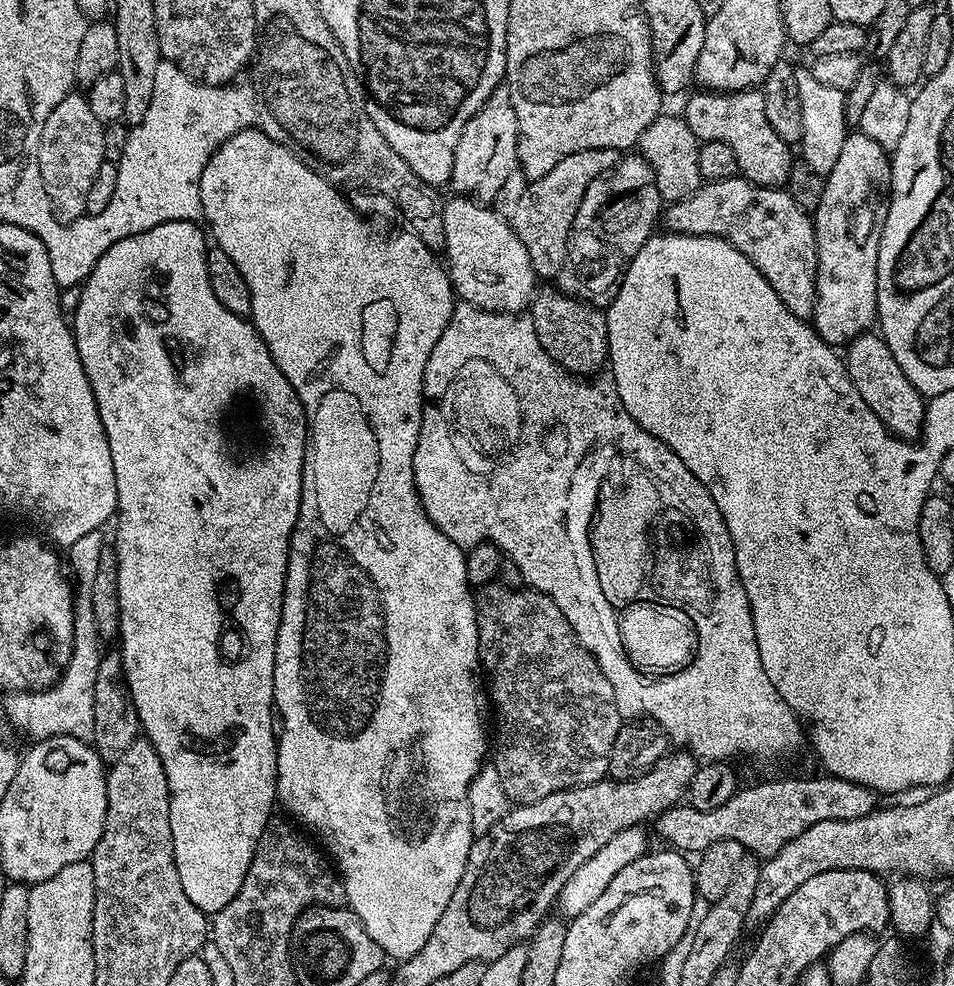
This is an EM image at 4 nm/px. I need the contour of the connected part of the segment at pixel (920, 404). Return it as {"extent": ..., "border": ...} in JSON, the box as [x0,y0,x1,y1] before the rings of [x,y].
{"extent":[842,330,926,442],"border":[[[872,330],[855,336],[846,346],[842,359],[848,368],[850,382],[854,382],[854,390],[858,390],[858,394],[862,394],[862,402],[866,402],[866,406],[870,406],[870,410],[874,410],[874,414],[878,414],[878,418],[888,427],[888,431],[892,435],[909,442],[915,441],[921,435],[924,427],[926,400],[910,382],[910,378],[906,378],[906,374],[902,374],[902,366],[898,366],[894,354],[890,354],[890,346],[886,346],[883,336]]]}

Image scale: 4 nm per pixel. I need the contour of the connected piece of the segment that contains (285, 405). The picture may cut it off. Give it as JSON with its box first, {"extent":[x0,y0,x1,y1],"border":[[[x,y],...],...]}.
{"extent":[70,220,308,914],"border":[[[171,220],[171,221],[170,221],[170,222],[162,222],[162,223],[161,223],[161,224],[159,224],[159,225],[158,225],[158,226],[154,226],[154,227],[153,227],[153,228],[151,228],[151,229],[150,229],[150,230],[142,230],[142,234],[134,234],[134,235],[133,235],[133,236],[127,236],[127,237],[126,237],[126,238],[122,238],[122,239],[121,239],[121,240],[119,240],[119,241],[118,241],[118,242],[114,242],[114,246],[110,246],[110,250],[106,250],[106,254],[102,254],[102,258],[98,258],[98,262],[97,262],[97,263],[96,263],[96,265],[95,265],[95,266],[94,266],[94,270],[90,270],[90,274],[89,274],[89,275],[88,275],[88,276],[87,276],[87,277],[86,277],[86,279],[85,279],[85,280],[84,280],[84,282],[83,282],[83,284],[81,284],[81,285],[79,285],[79,288],[78,288],[78,292],[80,292],[80,301],[78,301],[78,302],[77,302],[77,304],[76,304],[76,317],[74,317],[74,318],[73,318],[73,317],[71,317],[71,320],[70,320],[70,327],[71,327],[71,329],[72,329],[72,334],[73,334],[73,336],[75,336],[75,338],[76,338],[76,345],[77,345],[77,346],[78,346],[78,358],[82,358],[82,366],[83,366],[83,367],[84,367],[84,369],[85,369],[85,370],[86,370],[86,378],[87,378],[87,379],[88,379],[88,381],[89,381],[89,382],[90,382],[90,386],[91,386],[91,387],[92,387],[92,389],[93,389],[93,390],[94,390],[94,398],[95,398],[95,399],[96,399],[96,401],[97,401],[97,402],[98,402],[98,414],[99,414],[99,415],[100,415],[100,417],[101,417],[101,418],[102,418],[102,426],[103,426],[103,427],[104,427],[104,429],[105,429],[105,430],[106,430],[106,442],[110,442],[110,458],[111,458],[111,460],[113,460],[113,462],[114,462],[114,482],[115,482],[115,483],[116,483],[116,510],[117,510],[117,513],[116,513],[116,515],[115,515],[115,517],[114,517],[114,525],[115,525],[115,524],[116,524],[116,541],[114,541],[114,547],[115,547],[115,549],[116,549],[116,557],[117,557],[117,558],[118,558],[118,602],[119,602],[119,603],[120,603],[120,635],[119,635],[119,637],[118,637],[118,651],[119,651],[119,654],[120,654],[120,657],[121,657],[121,658],[122,658],[122,662],[123,662],[123,663],[124,663],[124,681],[126,681],[126,682],[127,682],[127,683],[128,683],[128,689],[129,689],[129,690],[130,690],[130,694],[131,694],[131,695],[132,695],[132,701],[133,701],[133,702],[134,702],[134,706],[135,706],[135,707],[136,707],[136,713],[137,713],[137,714],[138,714],[138,718],[139,718],[139,719],[140,719],[140,727],[141,727],[141,729],[142,729],[142,732],[143,732],[143,735],[144,735],[144,736],[145,736],[145,737],[146,737],[146,739],[148,739],[148,740],[149,740],[149,742],[150,742],[150,743],[152,743],[152,745],[153,745],[153,746],[154,746],[154,750],[155,750],[155,751],[156,751],[156,753],[157,753],[157,754],[158,754],[158,758],[159,758],[159,759],[160,759],[160,761],[161,761],[161,762],[162,762],[162,770],[166,770],[166,782],[167,782],[167,783],[168,783],[168,785],[169,785],[169,786],[170,786],[170,834],[171,834],[171,835],[172,835],[172,841],[173,841],[173,842],[174,842],[174,862],[175,862],[175,863],[176,863],[176,865],[177,865],[177,866],[178,866],[178,878],[182,878],[182,890],[186,890],[186,898],[190,898],[190,902],[194,902],[194,906],[198,906],[198,910],[199,910],[199,911],[200,911],[200,912],[203,912],[203,913],[205,913],[205,914],[215,914],[215,913],[218,913],[218,912],[220,912],[220,911],[222,911],[222,910],[223,910],[223,909],[224,909],[224,907],[225,907],[225,906],[227,906],[227,904],[229,904],[229,902],[230,902],[230,901],[231,901],[231,900],[232,900],[232,899],[233,899],[233,898],[234,898],[234,894],[238,894],[238,890],[239,890],[239,889],[240,889],[240,887],[241,887],[241,886],[242,886],[242,882],[243,882],[243,881],[244,881],[244,879],[245,879],[245,878],[246,878],[246,870],[250,870],[250,862],[251,862],[251,861],[252,861],[252,859],[253,859],[253,858],[254,858],[254,850],[255,850],[255,849],[256,849],[256,847],[257,847],[257,846],[258,846],[258,838],[262,838],[262,830],[266,830],[266,826],[267,826],[267,825],[268,825],[268,821],[269,821],[269,820],[271,820],[271,819],[273,819],[273,816],[274,816],[274,812],[272,812],[272,804],[273,804],[273,808],[274,808],[274,805],[275,805],[275,804],[276,804],[276,803],[277,803],[277,798],[276,798],[276,745],[277,745],[277,743],[278,743],[278,728],[277,728],[277,725],[276,725],[276,724],[275,724],[275,723],[274,723],[274,654],[275,654],[275,653],[276,653],[276,639],[277,639],[277,638],[278,638],[278,626],[279,626],[279,625],[280,625],[280,619],[281,619],[281,618],[282,618],[282,606],[283,606],[283,605],[284,605],[284,583],[285,583],[285,582],[286,582],[286,574],[287,574],[287,573],[288,573],[288,551],[289,551],[289,550],[290,550],[290,542],[291,542],[291,541],[292,541],[292,531],[293,531],[293,530],[294,530],[294,526],[295,526],[295,525],[296,525],[296,523],[297,523],[297,522],[298,522],[298,510],[299,510],[299,509],[300,509],[300,495],[301,495],[301,494],[302,494],[302,470],[303,470],[303,469],[304,469],[304,448],[305,448],[305,447],[306,447],[306,446],[307,446],[307,444],[308,444],[308,420],[307,420],[307,419],[306,419],[306,418],[305,418],[305,416],[304,416],[304,407],[302,407],[302,406],[301,406],[301,405],[300,405],[300,399],[299,399],[299,398],[298,398],[298,396],[297,396],[297,394],[296,394],[296,392],[295,392],[295,390],[294,390],[294,389],[292,389],[292,387],[291,387],[291,386],[290,386],[290,382],[286,382],[286,374],[282,374],[282,372],[281,372],[281,371],[278,371],[278,370],[276,370],[276,363],[275,363],[275,362],[274,362],[274,358],[273,358],[273,357],[272,357],[272,355],[271,355],[271,354],[270,354],[270,350],[269,350],[269,349],[268,349],[268,347],[267,347],[267,346],[266,346],[266,342],[265,342],[265,341],[264,341],[264,339],[263,339],[263,338],[261,338],[261,337],[260,337],[260,335],[259,335],[259,334],[258,334],[258,330],[257,330],[257,329],[256,329],[256,327],[255,327],[255,326],[254,326],[254,325],[252,325],[252,322],[251,322],[251,319],[248,319],[248,318],[245,318],[245,317],[242,317],[242,316],[239,316],[239,315],[238,315],[238,314],[230,314],[230,310],[226,310],[226,306],[222,306],[222,302],[218,302],[218,298],[214,298],[214,290],[213,290],[213,289],[212,289],[212,287],[211,287],[211,286],[210,286],[210,278],[209,278],[209,277],[208,277],[208,249],[209,249],[209,247],[210,247],[210,244],[209,244],[209,241],[208,241],[208,240],[207,240],[207,239],[206,239],[206,232],[205,232],[205,229],[204,229],[204,228],[203,228],[203,227],[201,227],[201,225],[200,225],[200,224],[199,224],[199,223],[197,223],[197,221],[195,221],[195,220]]]}

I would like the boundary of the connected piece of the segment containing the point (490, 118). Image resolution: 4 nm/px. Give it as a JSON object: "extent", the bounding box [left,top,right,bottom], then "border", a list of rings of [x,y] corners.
{"extent":[450,86,518,202],"border":[[[506,86],[496,88],[490,98],[486,98],[486,102],[472,115],[470,122],[466,122],[466,126],[462,130],[462,138],[458,138],[458,146],[454,150],[454,166],[452,167],[452,178],[450,188],[453,188],[453,193],[469,197],[477,202],[490,202],[494,198],[494,194],[498,194],[498,190],[506,182],[506,178],[510,178],[512,172],[517,171],[518,161],[516,159],[516,141],[518,139],[518,122],[514,114],[514,102],[510,102],[510,90]]]}

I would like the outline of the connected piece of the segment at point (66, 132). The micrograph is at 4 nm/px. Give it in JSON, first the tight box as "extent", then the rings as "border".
{"extent":[38,94,106,224],"border":[[[69,94],[62,98],[62,102],[58,102],[54,110],[43,117],[38,142],[38,166],[42,174],[42,186],[46,186],[53,216],[62,224],[68,224],[85,215],[86,193],[94,183],[98,166],[106,162],[102,150],[104,125],[98,122],[98,118],[94,118],[87,95],[76,95]]]}

